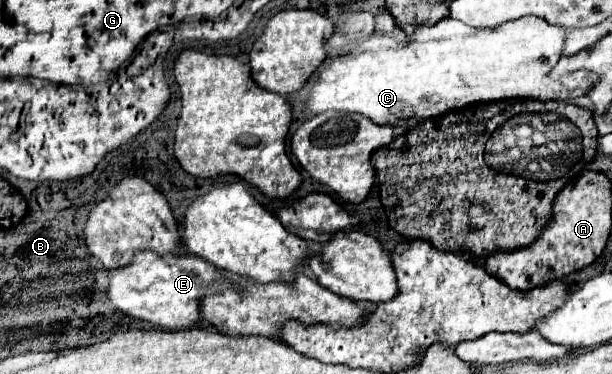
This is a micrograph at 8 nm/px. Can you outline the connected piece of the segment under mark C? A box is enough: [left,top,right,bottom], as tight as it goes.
[305,17,593,129]

